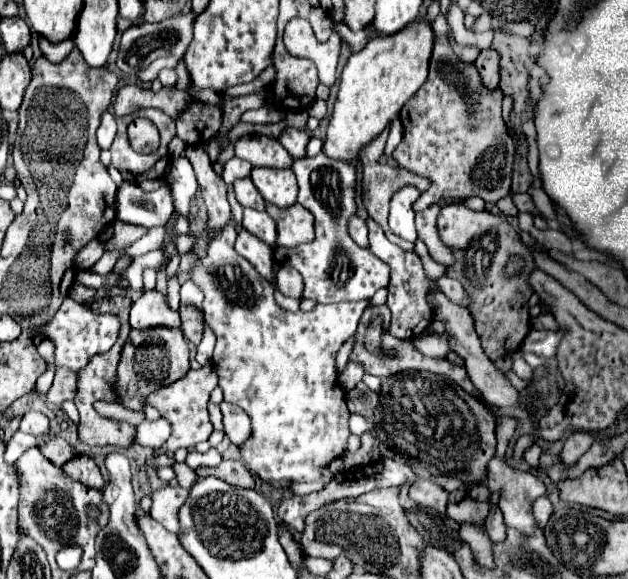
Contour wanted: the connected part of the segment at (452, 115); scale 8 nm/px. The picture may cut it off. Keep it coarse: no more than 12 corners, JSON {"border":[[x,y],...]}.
{"border":[[436,37],[400,111],[416,211],[510,193],[502,91]]}

